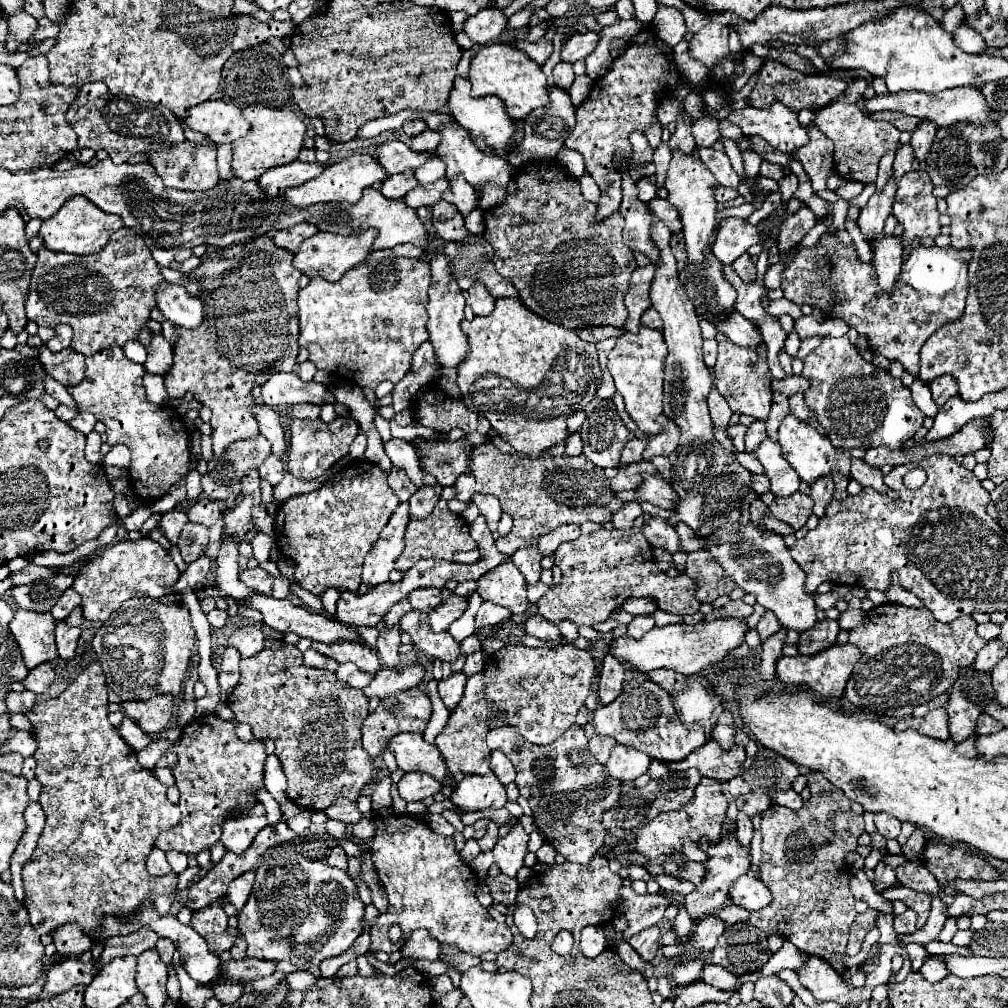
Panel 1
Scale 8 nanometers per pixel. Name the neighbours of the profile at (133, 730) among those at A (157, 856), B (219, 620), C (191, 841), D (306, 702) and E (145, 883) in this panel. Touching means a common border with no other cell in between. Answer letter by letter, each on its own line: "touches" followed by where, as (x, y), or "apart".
A: apart
B: apart
C: touches (146, 746)
D: apart
E: touches (124, 740)

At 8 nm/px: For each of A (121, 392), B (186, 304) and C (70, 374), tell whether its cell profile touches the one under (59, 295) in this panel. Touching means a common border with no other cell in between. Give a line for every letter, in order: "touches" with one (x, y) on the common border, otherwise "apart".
A: touches (104, 348)
B: touches (156, 293)
C: touches (77, 351)

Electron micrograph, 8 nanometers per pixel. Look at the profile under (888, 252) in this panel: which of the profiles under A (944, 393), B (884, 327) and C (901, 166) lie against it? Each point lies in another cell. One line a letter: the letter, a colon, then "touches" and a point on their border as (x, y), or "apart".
A: apart
B: touches (894, 284)
C: apart

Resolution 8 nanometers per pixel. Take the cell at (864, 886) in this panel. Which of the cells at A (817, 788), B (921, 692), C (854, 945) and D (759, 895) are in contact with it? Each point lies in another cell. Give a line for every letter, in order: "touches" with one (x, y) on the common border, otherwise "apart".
A: touches (849, 888)
B: apart
C: touches (875, 909)
D: apart

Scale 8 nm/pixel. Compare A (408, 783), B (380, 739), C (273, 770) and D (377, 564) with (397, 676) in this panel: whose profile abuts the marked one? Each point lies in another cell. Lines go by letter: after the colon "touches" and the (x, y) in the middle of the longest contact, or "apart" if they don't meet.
A: apart
B: touches (398, 692)
C: apart
D: apart

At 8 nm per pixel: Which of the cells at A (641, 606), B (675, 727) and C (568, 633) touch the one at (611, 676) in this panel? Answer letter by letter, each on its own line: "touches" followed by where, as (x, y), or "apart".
A: apart
B: touches (618, 694)
C: apart

